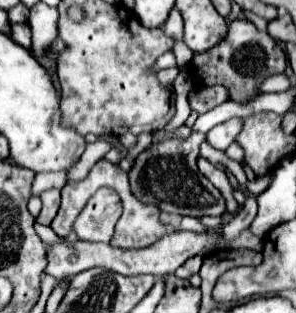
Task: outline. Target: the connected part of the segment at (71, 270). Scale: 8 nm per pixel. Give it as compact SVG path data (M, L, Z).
M177 230L173 234L163 236L161 240L157 240L153 246L141 248L141 250L121 250L121 248L113 248L109 244L91 244L91 242L83 242L77 240L75 244L67 244L67 242L57 242L51 246L51 250L47 252L47 274L55 276L57 280L61 276L75 276L81 270L89 270L89 268L107 268L113 270L117 274L123 276L137 276L137 274L155 274L157 278L173 274L187 258L199 256L199 254L207 254L211 250L217 248L217 232L215 230L205 230L205 232L191 232L191 230Z

